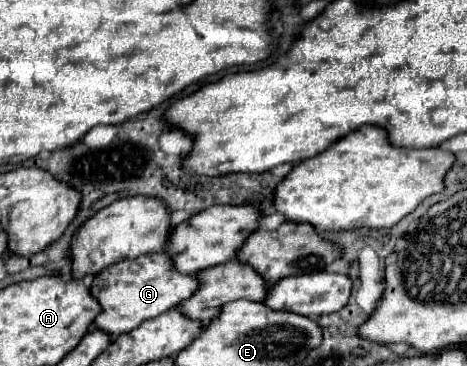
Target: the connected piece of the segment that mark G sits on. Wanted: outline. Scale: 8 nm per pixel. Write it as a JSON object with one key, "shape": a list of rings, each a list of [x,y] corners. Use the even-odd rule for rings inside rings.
{"shape":[[[148,253],[130,261],[108,265],[100,273],[96,273],[90,293],[102,305],[102,311],[92,325],[114,339],[138,327],[142,321],[174,309],[174,305],[178,305],[182,297],[190,297],[190,293],[194,293],[194,277],[170,273],[170,269],[166,269],[166,257],[162,257],[162,253]]]}

